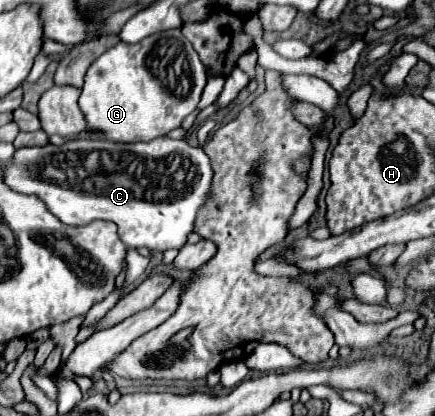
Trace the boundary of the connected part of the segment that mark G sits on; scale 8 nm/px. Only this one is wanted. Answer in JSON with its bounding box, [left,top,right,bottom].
[79,29,205,143]

